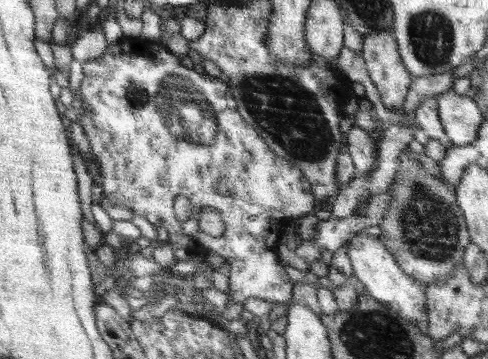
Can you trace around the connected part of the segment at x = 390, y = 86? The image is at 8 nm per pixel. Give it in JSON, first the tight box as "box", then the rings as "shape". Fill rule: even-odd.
{"box":[361,31,412,108],"shape":[[[380,31],[364,38],[361,56],[365,59],[367,72],[373,81],[375,90],[379,92],[381,100],[386,108],[400,108],[407,96],[407,90],[411,84],[412,73],[404,65],[403,58],[400,56],[399,43],[389,31]]]}

